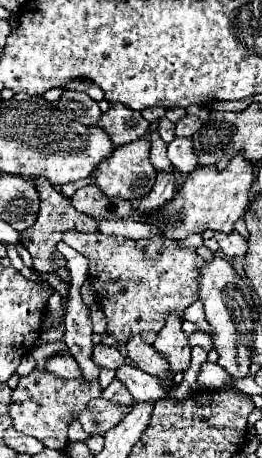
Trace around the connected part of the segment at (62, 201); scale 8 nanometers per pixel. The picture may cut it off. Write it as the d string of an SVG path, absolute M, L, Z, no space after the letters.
M37 177L33 179L35 183L35 189L39 193L39 199L41 199L41 207L39 207L39 217L35 221L35 225L31 225L29 229L25 229L21 233L21 245L31 253L33 257L33 269L39 271L39 273L55 273L63 283L71 283L71 275L69 275L69 269L65 267L57 267L55 265L55 259L53 259L53 253L55 253L55 247L57 247L57 241L61 241L61 235L65 231L85 231L85 233L91 233L91 231L97 231L99 229L99 223L91 217L91 215L85 215L77 209L73 209L71 205L71 199L67 199L61 191L57 191L49 181L45 181L43 177Z

